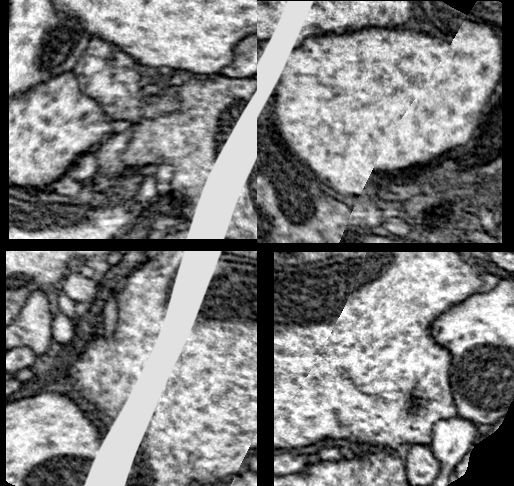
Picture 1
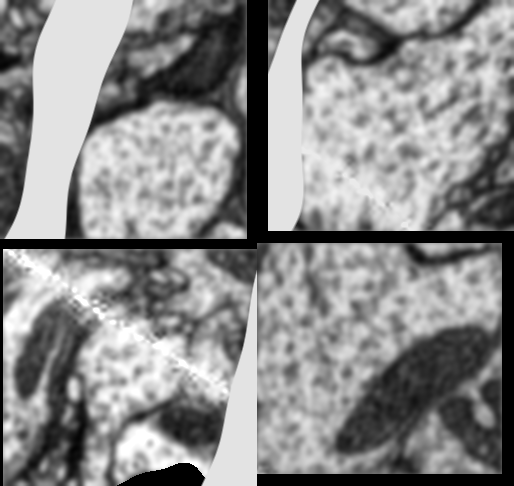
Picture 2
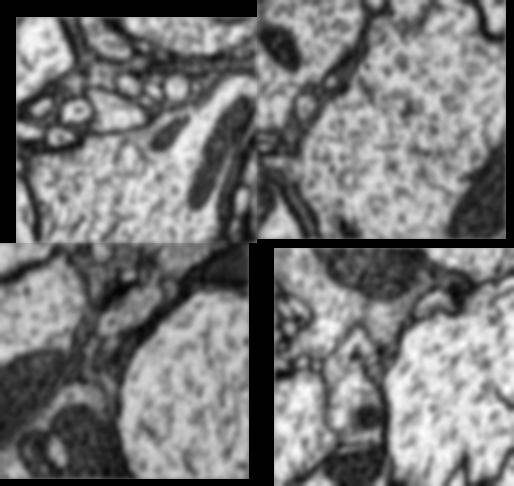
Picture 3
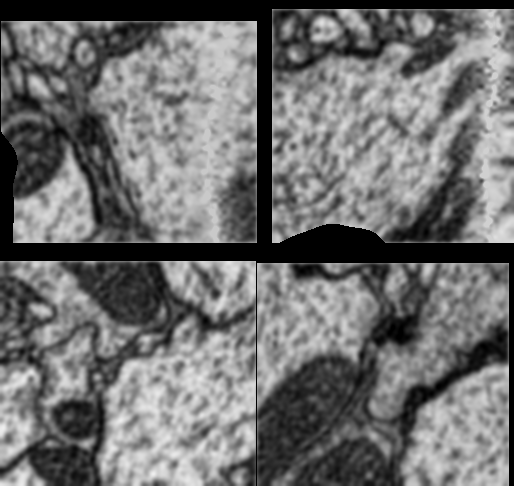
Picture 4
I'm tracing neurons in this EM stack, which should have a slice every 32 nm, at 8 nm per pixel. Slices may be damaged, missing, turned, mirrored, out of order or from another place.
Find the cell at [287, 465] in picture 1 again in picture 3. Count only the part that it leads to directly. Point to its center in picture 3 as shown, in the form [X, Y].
[305, 104]

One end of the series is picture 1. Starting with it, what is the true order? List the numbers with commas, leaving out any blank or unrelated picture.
1, 2, 3, 4

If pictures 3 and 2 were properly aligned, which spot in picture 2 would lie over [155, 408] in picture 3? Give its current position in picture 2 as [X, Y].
[111, 174]

